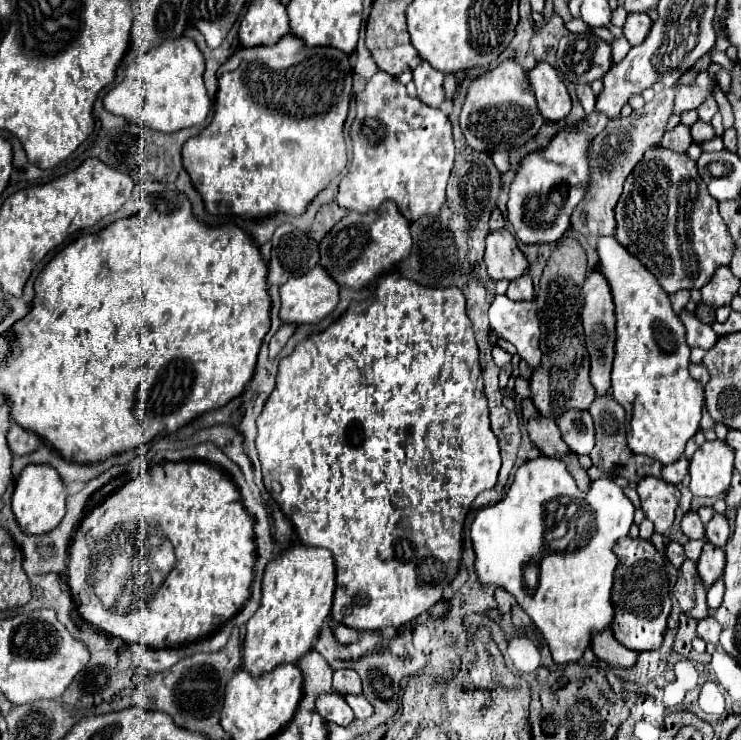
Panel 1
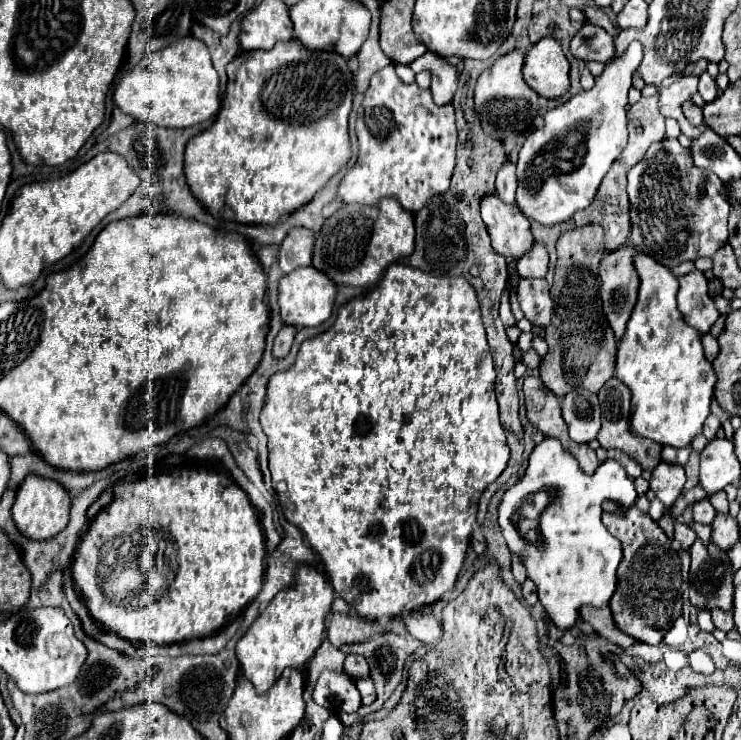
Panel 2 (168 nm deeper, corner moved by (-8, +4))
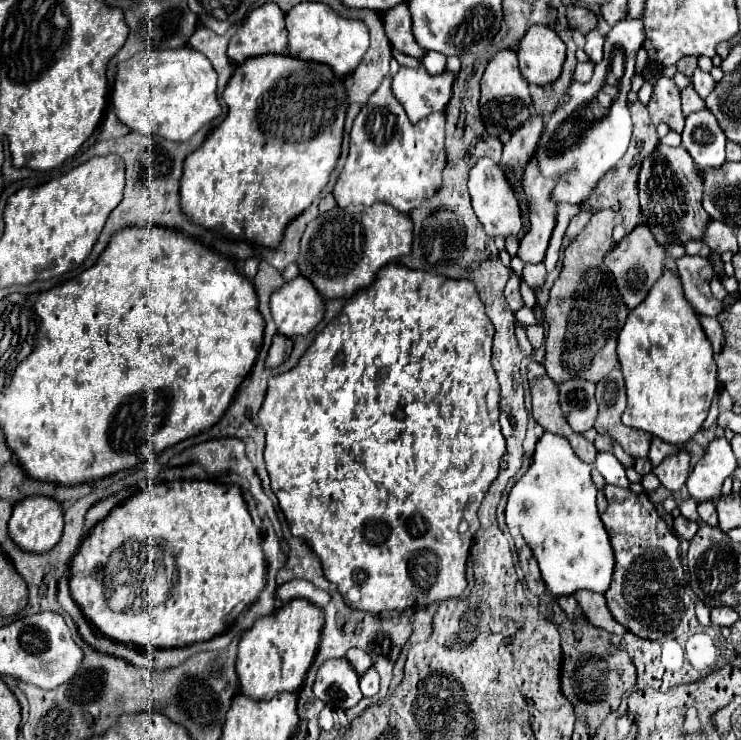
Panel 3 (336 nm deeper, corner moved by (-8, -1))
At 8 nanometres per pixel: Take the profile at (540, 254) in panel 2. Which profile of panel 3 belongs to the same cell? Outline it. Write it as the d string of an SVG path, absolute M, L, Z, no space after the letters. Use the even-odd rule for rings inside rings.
M530 160L522 176L524 192L530 198L530 228L520 240L518 248L518 258L524 264L540 264L544 260L556 216L556 206L550 202L552 184L554 182L538 174L538 166L534 166L534 160Z

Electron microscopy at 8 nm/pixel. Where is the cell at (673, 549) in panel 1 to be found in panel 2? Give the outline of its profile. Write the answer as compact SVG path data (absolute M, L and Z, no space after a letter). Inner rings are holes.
M676 523L674 527L674 539L678 541L678 545L682 549L690 549L690 545L696 541L696 533L692 527L684 525L684 523Z

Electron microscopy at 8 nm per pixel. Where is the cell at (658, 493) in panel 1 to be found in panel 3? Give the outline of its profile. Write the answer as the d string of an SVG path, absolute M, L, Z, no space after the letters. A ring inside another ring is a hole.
M682 450L678 454L666 458L662 464L654 466L652 472L654 472L654 476L660 480L660 484L666 490L670 490L672 494L676 494L676 492L680 492L684 488L686 478L690 474L688 462L690 462L690 456L688 456L686 450Z

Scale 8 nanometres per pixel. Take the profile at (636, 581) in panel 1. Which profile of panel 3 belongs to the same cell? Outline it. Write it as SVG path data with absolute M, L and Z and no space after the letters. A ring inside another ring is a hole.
M606 486L604 492L606 492L608 508L602 514L602 522L610 536L610 542L614 548L614 560L616 560L614 578L612 578L610 590L606 594L608 608L614 616L614 620L618 620L628 632L632 632L644 640L660 640L662 636L670 634L678 626L678 622L684 614L684 602L682 602L682 598L684 598L684 570L682 570L680 552L678 552L678 546L680 546L678 538L668 530L666 522L658 516L648 494L638 496L630 488L622 490L618 486Z

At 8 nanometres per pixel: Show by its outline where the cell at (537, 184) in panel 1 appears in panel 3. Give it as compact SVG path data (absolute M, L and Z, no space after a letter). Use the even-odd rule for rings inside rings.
M632 18L618 22L618 26L614 26L606 36L604 58L602 58L602 62L598 62L594 66L592 80L586 84L572 82L570 88L566 90L566 94L562 96L562 100L558 102L558 106L554 108L554 112L550 114L550 118L546 120L540 140L538 140L538 146L536 146L536 152L534 152L534 160L536 160L542 176L554 180L552 200L556 204L562 204L562 202L584 204L598 188L598 182L602 180L602 176L612 166L616 166L616 162L624 156L624 152L630 144L630 138L632 138L632 120L630 120L626 96L630 92L630 84L632 84L632 76L634 76L634 62L636 62L636 54L638 54L642 42L644 42L644 34L642 34L642 26L638 26L638 22L632 22ZM614 50L624 52L626 70L618 82L618 94L612 100L610 110L606 114L598 116L596 96L600 94L600 90L606 82L606 72L610 68Z

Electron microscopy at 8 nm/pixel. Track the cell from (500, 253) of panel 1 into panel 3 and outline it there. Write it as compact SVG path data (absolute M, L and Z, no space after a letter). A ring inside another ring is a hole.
M482 158L470 170L468 190L470 190L470 196L472 196L472 208L474 208L478 220L482 222L482 226L484 226L484 230L490 238L502 236L506 240L508 236L520 236L524 224L522 224L522 212L520 212L518 196L514 194L508 178L502 174L498 164L490 162L488 158Z

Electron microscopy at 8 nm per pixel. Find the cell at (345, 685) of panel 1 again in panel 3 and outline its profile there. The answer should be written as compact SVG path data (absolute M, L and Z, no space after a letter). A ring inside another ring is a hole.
M352 648L352 650L348 650L348 654L346 654L346 660L352 664L352 668L362 676L370 666L372 666L372 660L370 660L370 656L364 652L364 650L358 650L358 648Z

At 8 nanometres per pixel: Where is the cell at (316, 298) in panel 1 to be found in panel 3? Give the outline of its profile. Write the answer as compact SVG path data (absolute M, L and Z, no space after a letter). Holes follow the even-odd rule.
M298 276L272 294L270 310L278 332L292 338L312 332L322 322L326 306L314 284Z

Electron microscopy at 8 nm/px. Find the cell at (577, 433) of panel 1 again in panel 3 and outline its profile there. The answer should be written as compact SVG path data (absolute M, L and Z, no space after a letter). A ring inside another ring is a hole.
M572 378L570 382L560 384L560 406L574 432L584 434L594 428L598 418L598 404L594 400L594 384Z

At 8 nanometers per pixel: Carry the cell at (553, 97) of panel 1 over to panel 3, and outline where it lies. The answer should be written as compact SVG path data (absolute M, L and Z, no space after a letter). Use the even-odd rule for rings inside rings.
M542 24L530 26L518 46L520 74L528 84L548 86L552 84L564 66L566 48L558 34Z

